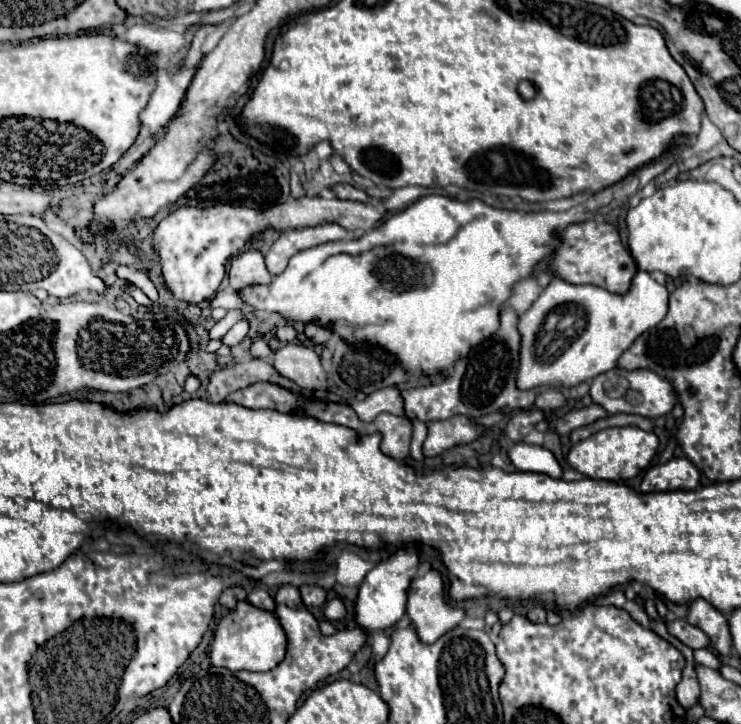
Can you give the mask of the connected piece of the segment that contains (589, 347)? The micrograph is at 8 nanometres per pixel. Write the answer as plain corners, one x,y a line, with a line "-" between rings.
638,272
632,280
628,294
610,294
604,288
590,286
590,284
570,284
562,278
552,278
552,282
544,288
538,300
530,306
526,314
520,316
518,332
520,332
520,366
516,374
516,386
520,390
534,390
538,386
562,386
574,388
582,382
596,378
598,374
608,372
616,366
616,360
630,344
646,332
648,328
656,326
668,312
668,290
666,286
658,284
650,278
648,272

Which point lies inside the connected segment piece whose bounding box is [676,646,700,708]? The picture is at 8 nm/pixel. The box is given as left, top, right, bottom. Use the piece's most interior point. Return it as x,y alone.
687,690

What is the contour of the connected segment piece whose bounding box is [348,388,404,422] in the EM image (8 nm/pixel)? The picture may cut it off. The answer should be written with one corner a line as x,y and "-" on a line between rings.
382,388
378,392
372,392
366,400
348,400
348,404
354,408
360,420
370,422
382,412
390,412
396,416
404,416
402,412
402,396
396,388

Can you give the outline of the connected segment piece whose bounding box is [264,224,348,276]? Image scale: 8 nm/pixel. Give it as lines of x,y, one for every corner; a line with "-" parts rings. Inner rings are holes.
324,224
324,226
312,226
304,230
288,230
282,232
280,238
272,244
272,248
266,254
266,268
270,274
278,276
286,270
288,260
298,254
300,250
324,244
324,242
334,242
334,240
346,240
348,230
344,230
338,224

